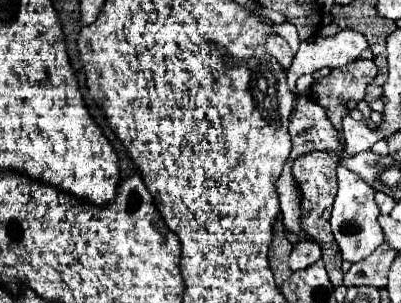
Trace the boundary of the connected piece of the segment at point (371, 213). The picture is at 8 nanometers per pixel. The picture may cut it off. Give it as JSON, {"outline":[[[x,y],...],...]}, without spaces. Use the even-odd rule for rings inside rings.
{"outline":[[[337,166],[337,182],[339,182],[339,190],[337,190],[337,198],[335,198],[333,214],[331,214],[333,236],[339,244],[343,260],[355,264],[355,262],[367,258],[377,246],[383,244],[383,240],[385,240],[383,228],[377,222],[381,212],[379,212],[377,202],[373,200],[375,190],[367,182],[363,182],[359,176],[355,176],[351,170]]]}

